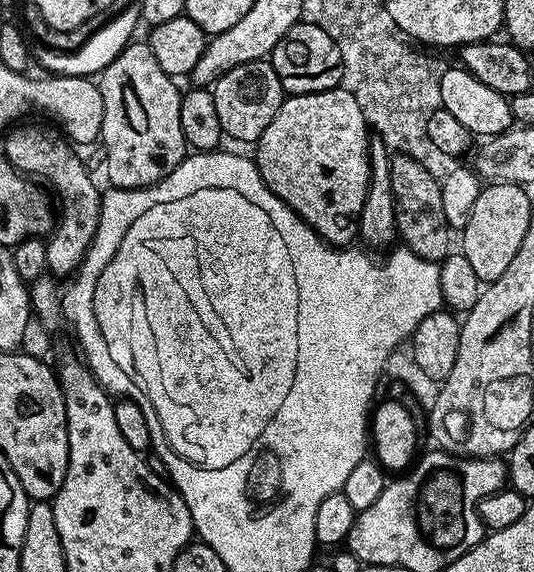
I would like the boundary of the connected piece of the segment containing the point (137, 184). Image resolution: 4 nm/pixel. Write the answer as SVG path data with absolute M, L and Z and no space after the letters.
M132 40L110 65L98 74L98 85L102 96L102 128L99 141L108 149L108 178L118 190L143 191L159 184L186 157L186 143L180 123L180 99L182 90L175 86L173 75L158 68L154 52L150 52L147 41Z

